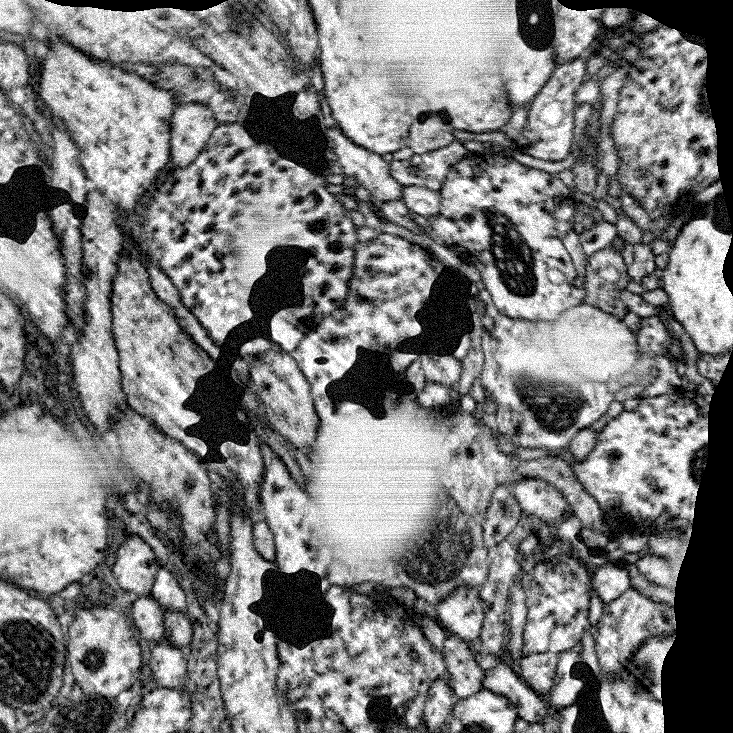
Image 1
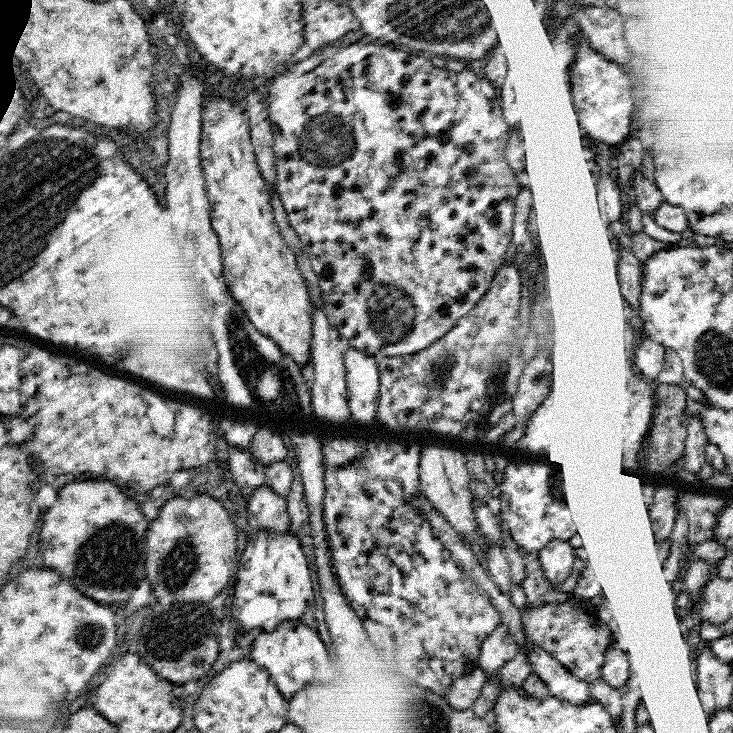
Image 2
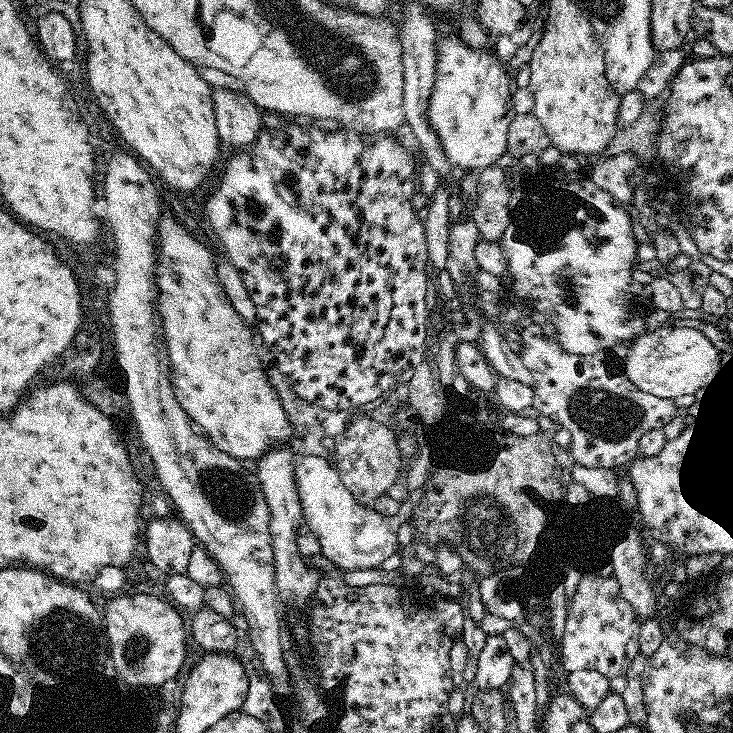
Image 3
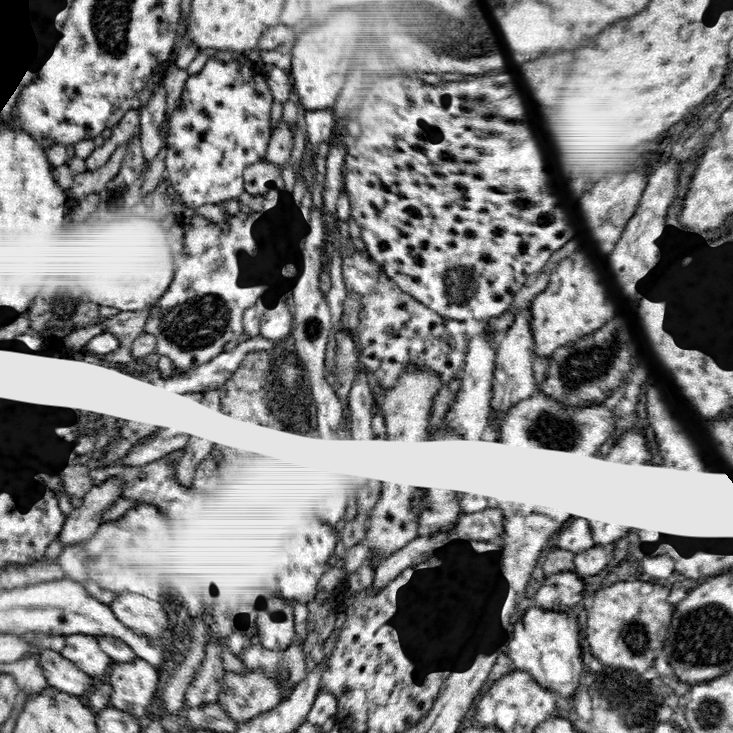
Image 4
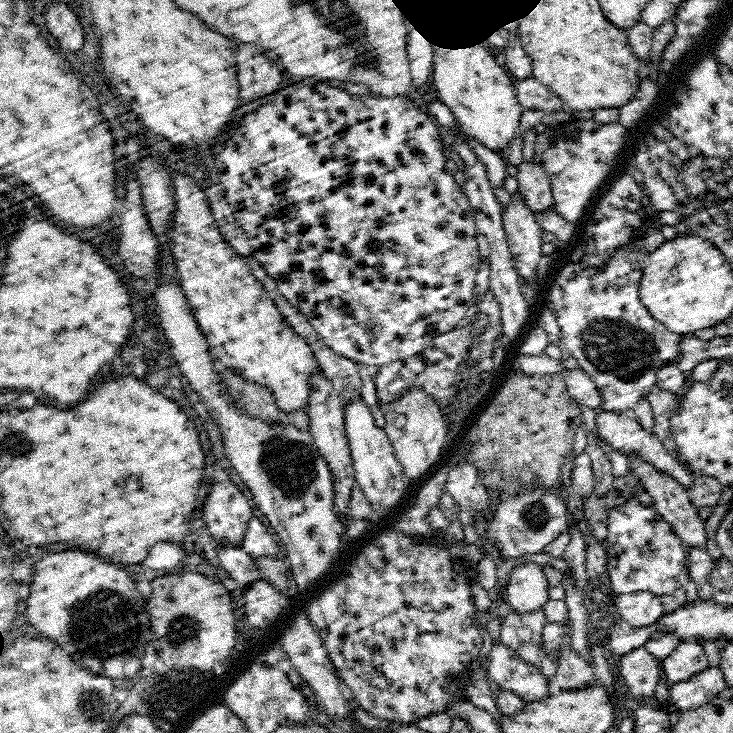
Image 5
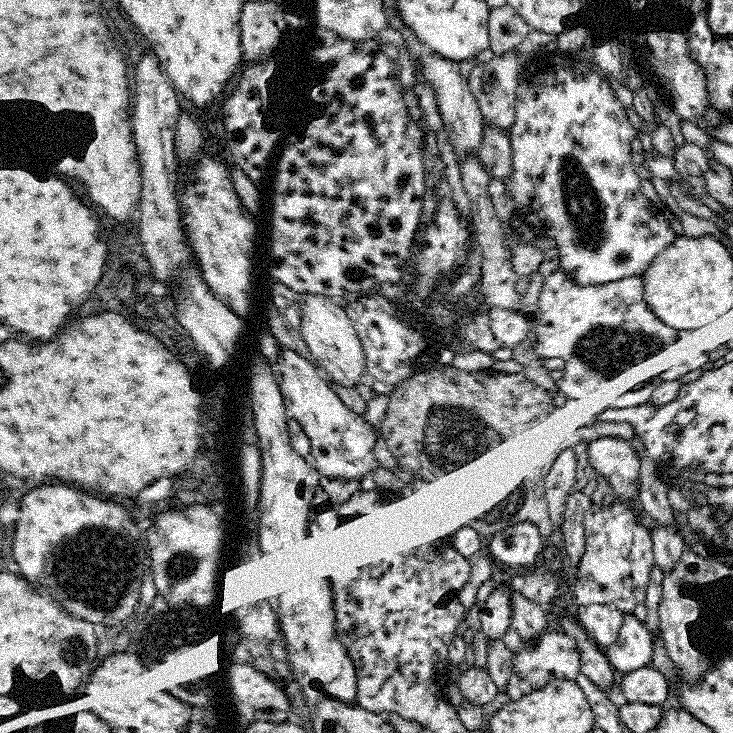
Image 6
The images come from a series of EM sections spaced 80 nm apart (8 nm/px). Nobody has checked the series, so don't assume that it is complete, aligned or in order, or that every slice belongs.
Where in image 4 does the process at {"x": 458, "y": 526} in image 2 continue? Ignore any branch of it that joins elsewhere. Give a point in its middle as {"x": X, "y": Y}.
{"x": 393, "y": 525}

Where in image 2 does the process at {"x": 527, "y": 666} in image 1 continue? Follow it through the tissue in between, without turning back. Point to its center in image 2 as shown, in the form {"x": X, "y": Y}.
{"x": 721, "y": 601}

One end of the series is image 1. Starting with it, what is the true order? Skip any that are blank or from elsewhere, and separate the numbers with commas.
1, 6, 3, 5, 4, 2

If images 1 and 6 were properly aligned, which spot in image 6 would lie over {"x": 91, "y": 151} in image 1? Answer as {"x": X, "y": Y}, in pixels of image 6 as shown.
{"x": 171, "y": 54}

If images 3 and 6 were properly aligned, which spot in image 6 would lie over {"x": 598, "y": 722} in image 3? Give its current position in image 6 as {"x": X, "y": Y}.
{"x": 618, "y": 661}

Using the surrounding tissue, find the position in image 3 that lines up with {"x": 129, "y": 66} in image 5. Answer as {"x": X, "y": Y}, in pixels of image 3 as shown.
{"x": 110, "y": 78}

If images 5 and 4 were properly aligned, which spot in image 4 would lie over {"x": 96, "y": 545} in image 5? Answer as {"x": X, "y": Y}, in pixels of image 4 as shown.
{"x": 729, "y": 563}

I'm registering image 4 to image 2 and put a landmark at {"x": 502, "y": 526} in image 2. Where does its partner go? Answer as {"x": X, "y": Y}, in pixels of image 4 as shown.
{"x": 330, "y": 574}

